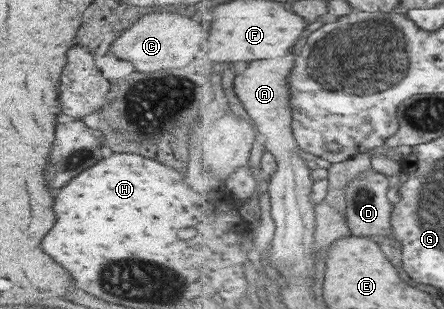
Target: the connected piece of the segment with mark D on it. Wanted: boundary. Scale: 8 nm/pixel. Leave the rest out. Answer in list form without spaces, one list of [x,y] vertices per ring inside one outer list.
[[[370,169],[359,174],[344,188],[345,213],[347,215],[348,225],[352,236],[389,236],[393,239],[392,213],[394,213],[394,204],[389,201],[389,179],[383,173],[378,173]]]

